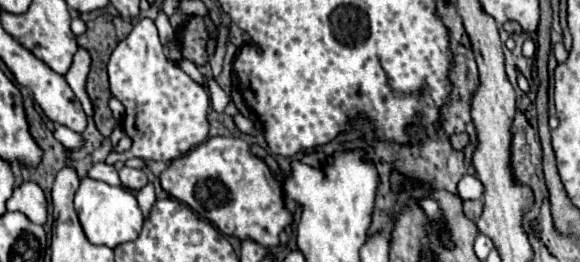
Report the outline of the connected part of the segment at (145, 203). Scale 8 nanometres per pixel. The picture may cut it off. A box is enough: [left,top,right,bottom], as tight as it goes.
[138,184,156,220]

